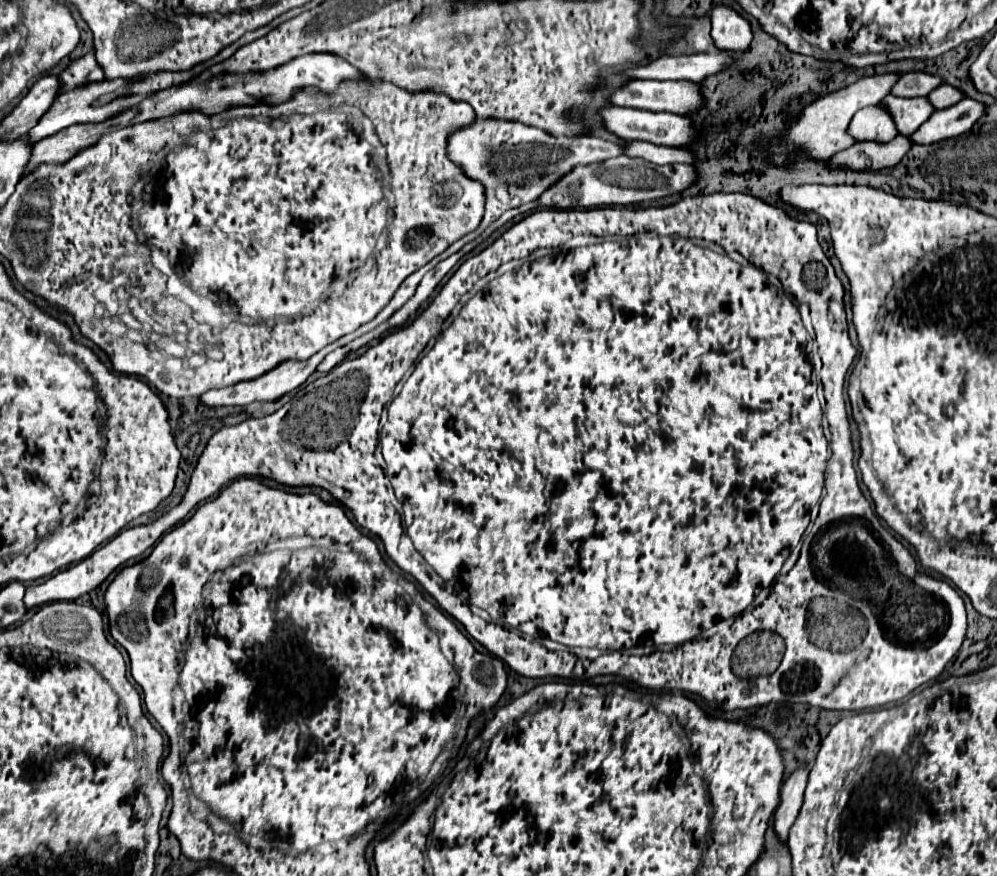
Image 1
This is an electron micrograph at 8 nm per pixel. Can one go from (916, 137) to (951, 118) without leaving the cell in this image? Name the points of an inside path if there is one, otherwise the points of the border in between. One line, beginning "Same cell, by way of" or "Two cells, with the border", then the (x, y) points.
Same cell, by way of (934, 123)

